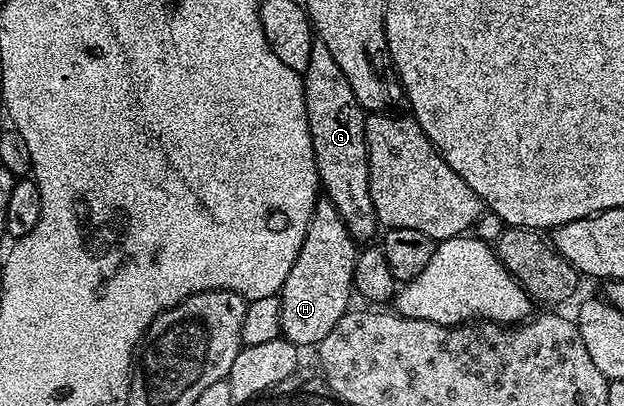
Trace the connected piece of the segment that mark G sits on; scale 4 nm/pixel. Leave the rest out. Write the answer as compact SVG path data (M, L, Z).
M314 38L311 45L311 61L307 61L303 82L307 125L317 162L320 190L327 202L335 205L343 225L347 225L350 237L355 241L372 240L369 238L379 231L379 224L375 201L371 201L369 150L365 140L367 113L361 108L359 101L355 101L351 81L347 81L343 69L339 69L331 49L327 49L327 45L323 45L319 38Z

